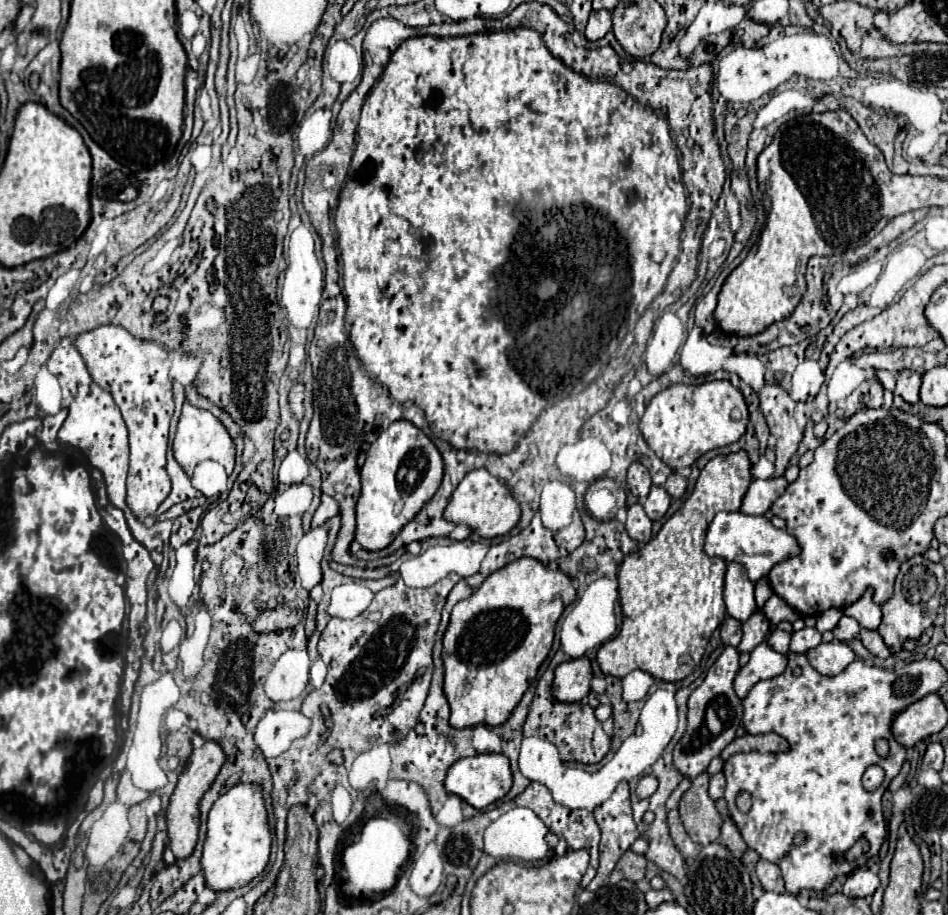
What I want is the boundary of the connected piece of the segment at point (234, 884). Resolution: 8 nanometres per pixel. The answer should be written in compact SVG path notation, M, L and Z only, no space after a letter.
M237 784L229 788L209 810L209 832L201 856L207 886L221 892L249 884L265 870L269 854L271 832L259 784Z

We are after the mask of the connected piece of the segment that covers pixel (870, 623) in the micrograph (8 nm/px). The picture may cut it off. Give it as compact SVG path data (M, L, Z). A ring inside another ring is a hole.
M863 596L861 600L857 600L855 604L847 606L843 610L845 616L855 618L863 628L877 628L881 624L881 606L877 606L871 596Z

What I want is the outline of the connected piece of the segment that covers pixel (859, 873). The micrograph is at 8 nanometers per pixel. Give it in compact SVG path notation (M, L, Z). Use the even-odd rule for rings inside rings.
M855 870L851 876L847 876L847 882L843 884L843 894L851 898L867 898L873 896L873 892L879 888L879 878L871 870Z

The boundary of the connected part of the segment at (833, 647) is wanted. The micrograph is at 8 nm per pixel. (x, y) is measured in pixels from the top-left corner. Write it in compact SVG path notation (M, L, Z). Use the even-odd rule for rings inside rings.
M833 640L829 644L821 642L817 648L809 650L807 654L811 666L823 674L823 676L835 676L839 672L843 672L843 668L847 668L847 664L851 664L857 656L855 652L839 640Z

